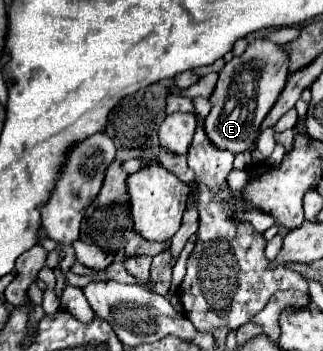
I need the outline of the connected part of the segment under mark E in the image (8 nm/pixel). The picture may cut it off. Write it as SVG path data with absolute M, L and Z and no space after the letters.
M260 38L252 40L242 56L226 62L210 96L212 110L204 118L204 132L218 150L244 152L254 148L266 114L272 110L280 92L284 90L284 82L288 76L286 68L288 56L278 48L278 44Z

